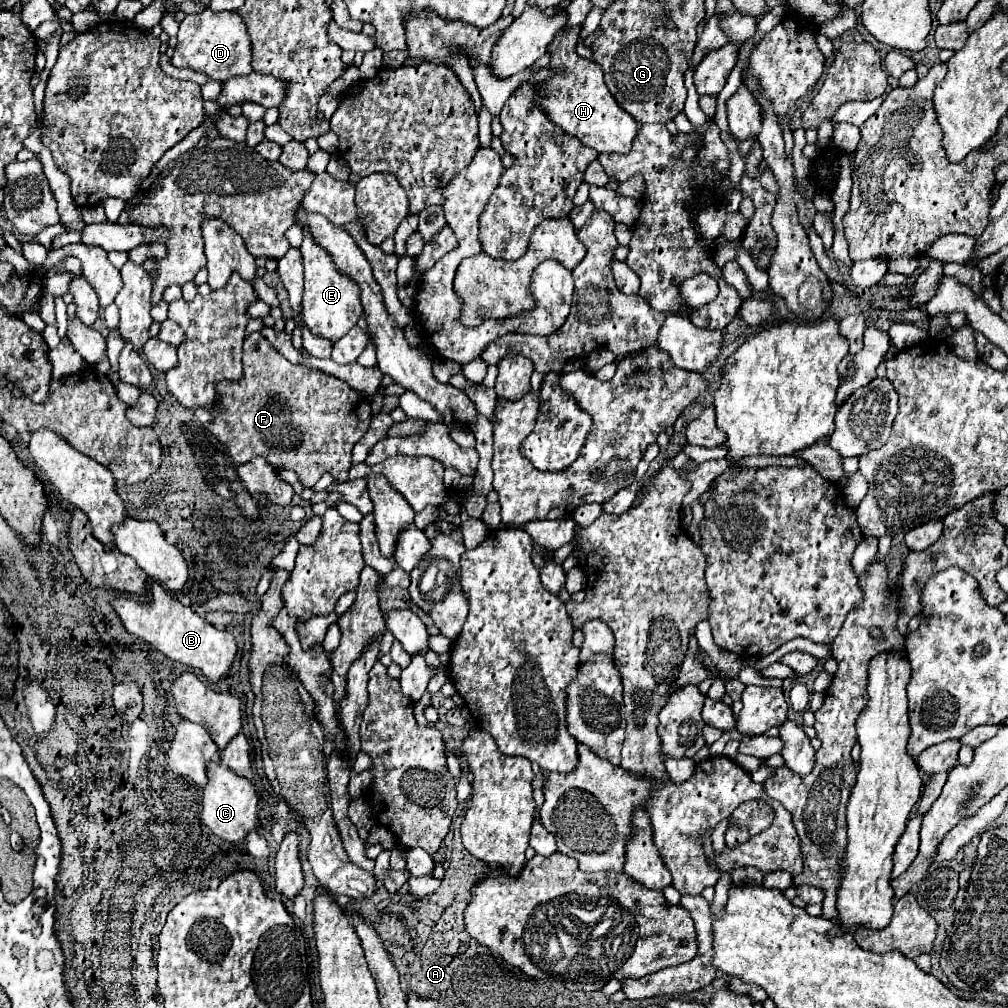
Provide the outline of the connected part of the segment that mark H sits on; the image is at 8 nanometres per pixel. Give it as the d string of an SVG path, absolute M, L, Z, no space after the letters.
M580 26L558 30L552 44L548 46L550 70L554 70L554 76L536 84L536 96L544 98L536 104L556 126L564 130L564 134L578 138L584 146L590 146L596 152L626 154L632 148L632 140L636 138L640 124L636 124L636 120L616 104L614 96L604 84L602 68L596 62L576 54L578 32Z

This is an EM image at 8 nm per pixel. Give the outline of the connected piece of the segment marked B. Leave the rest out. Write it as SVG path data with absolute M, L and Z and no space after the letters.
M152 582L150 590L150 602L136 602L130 596L114 598L110 600L114 612L118 614L122 626L136 638L152 644L158 652L162 652L166 658L198 668L202 674L206 674L206 680L220 680L234 656L236 656L236 640L226 630L216 630L212 624L208 624L204 618L200 618L192 608L180 604L172 594L168 594L158 582Z

